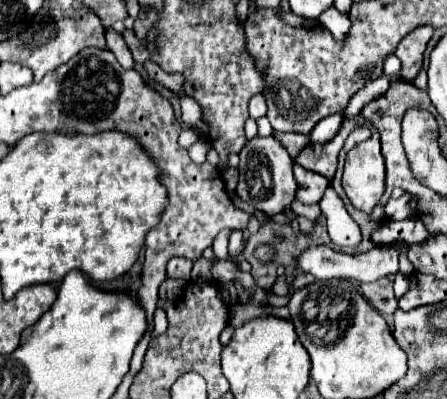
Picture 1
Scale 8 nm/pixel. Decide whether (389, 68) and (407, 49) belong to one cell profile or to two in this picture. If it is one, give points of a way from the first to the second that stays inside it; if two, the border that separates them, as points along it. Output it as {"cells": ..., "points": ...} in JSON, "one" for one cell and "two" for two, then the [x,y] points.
{"cells":"two","points":[[394,53],[402,61],[401,77]]}

